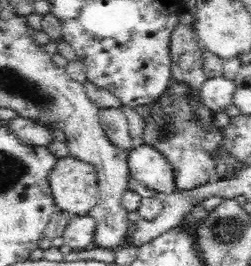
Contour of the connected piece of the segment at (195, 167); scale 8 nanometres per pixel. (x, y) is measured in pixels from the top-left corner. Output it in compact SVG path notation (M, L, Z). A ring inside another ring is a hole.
M171 78L165 94L147 105L151 114L143 117L145 127L137 143L153 146L165 156L174 170L177 191L189 191L214 179L215 162L221 158L213 155L213 152L223 147L224 130L216 127L214 123L211 128L203 127L190 107L189 87Z

